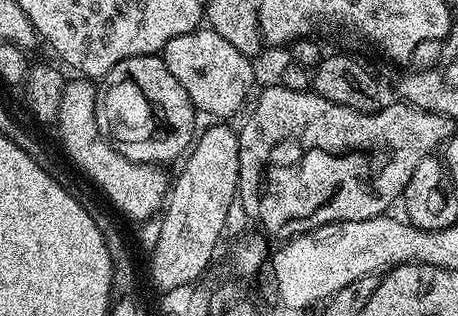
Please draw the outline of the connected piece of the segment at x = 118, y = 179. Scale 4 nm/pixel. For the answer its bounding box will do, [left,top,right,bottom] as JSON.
[56,79,170,221]

